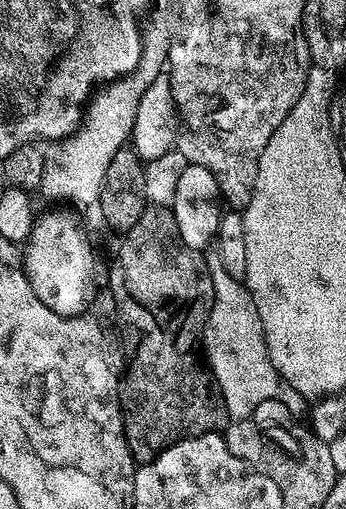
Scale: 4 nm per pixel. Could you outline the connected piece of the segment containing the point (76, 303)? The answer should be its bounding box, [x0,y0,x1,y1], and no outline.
[22,215,96,315]

